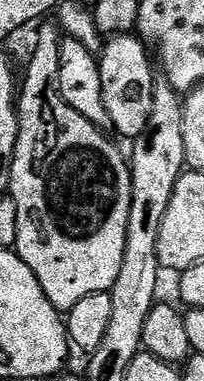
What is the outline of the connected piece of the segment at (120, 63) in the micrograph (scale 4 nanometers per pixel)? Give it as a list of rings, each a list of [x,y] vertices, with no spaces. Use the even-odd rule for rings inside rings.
[[[134,34],[116,35],[104,43],[107,44],[99,55],[99,68],[101,85],[105,89],[105,109],[109,109],[113,131],[124,135],[127,141],[133,141],[145,133],[145,125],[149,125],[149,113],[153,113],[153,93],[157,82],[157,75],[151,72],[153,59],[143,40]]]

